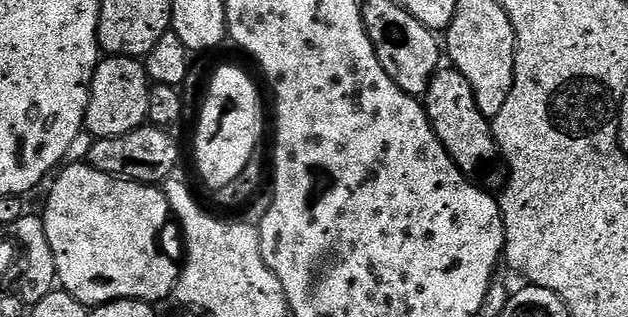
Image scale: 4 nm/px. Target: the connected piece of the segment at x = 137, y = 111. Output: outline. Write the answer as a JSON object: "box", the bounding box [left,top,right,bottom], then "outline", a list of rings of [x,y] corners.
{"box":[86,57,149,139],"outline":[[[107,57],[100,62],[91,82],[87,106],[86,134],[95,139],[112,139],[148,122],[149,80],[147,68],[135,57]]]}

